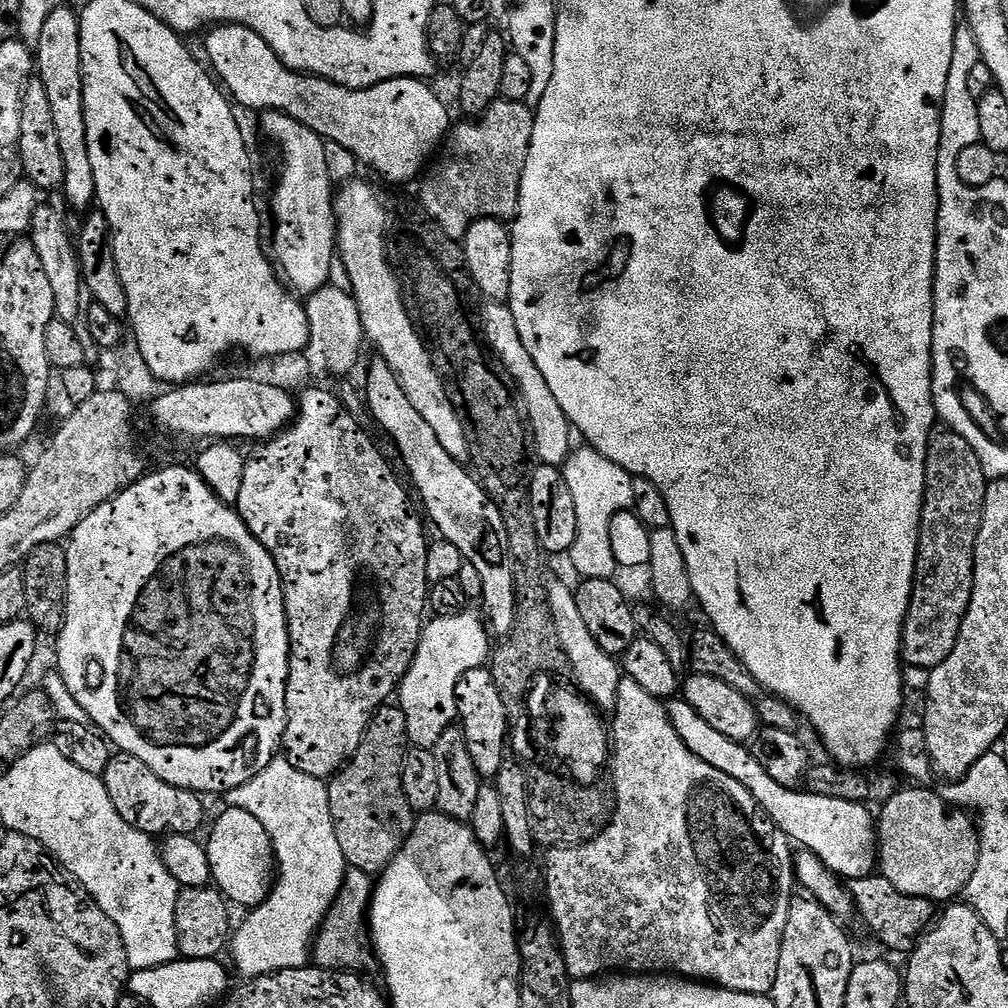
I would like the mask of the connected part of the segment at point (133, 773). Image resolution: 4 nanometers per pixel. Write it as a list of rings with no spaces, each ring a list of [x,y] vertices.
[[[117,751],[110,758],[110,766],[106,766],[103,777],[106,794],[110,794],[110,802],[114,802],[114,810],[122,814],[122,822],[130,822],[134,830],[145,832],[149,838],[165,836],[196,836],[204,824],[204,804],[201,793],[182,790],[178,786],[170,786],[170,782],[162,782],[146,762],[141,762],[130,754]]]

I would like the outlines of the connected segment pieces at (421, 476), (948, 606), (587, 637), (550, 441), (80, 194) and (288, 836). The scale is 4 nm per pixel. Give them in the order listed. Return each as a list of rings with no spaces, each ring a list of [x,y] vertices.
[[[376,358],[368,372],[364,400],[377,424],[396,444],[400,456],[410,472],[417,492],[443,539],[454,543],[465,561],[480,575],[482,619],[491,635],[503,638],[510,634],[516,613],[514,574],[508,553],[506,530],[498,506],[485,492],[479,479],[463,469],[464,466],[450,457],[427,425],[422,414],[410,403],[401,383],[384,360]]]
[[[933,431],[926,450],[926,486],[916,573],[900,639],[905,665],[931,669],[942,666],[950,658],[950,650],[958,642],[958,630],[962,630],[962,618],[966,618],[970,606],[970,594],[974,590],[974,546],[990,483],[970,442],[957,432],[940,431]]]
[[[548,584],[548,601],[550,610],[554,618],[554,626],[558,630],[558,642],[564,651],[563,659],[568,660],[572,667],[572,672],[576,675],[579,691],[587,696],[597,709],[615,709],[618,702],[618,686],[622,679],[622,668],[618,663],[617,657],[606,654],[598,642],[594,642],[594,637],[590,634],[582,614],[578,611],[575,591],[571,587],[567,588],[564,584]]]
[[[488,302],[479,309],[478,328],[484,337],[485,344],[500,361],[505,372],[514,381],[522,407],[528,418],[530,444],[534,456],[540,464],[563,465],[568,453],[573,451],[572,423],[566,418],[562,406],[558,406],[558,398],[554,398],[550,386],[546,386],[546,378],[542,378],[542,370],[534,366],[534,358],[530,358],[530,350],[522,344],[522,334],[518,334],[518,322],[514,322],[512,309],[504,302]]]
[[[63,6],[49,14],[48,19],[43,23],[42,36],[39,38],[37,46],[34,49],[34,68],[38,73],[38,79],[42,82],[42,86],[46,86],[46,95],[50,101],[50,111],[52,111],[54,126],[58,133],[58,143],[62,149],[62,166],[66,166],[66,174],[64,175],[62,185],[64,200],[74,211],[80,212],[79,214],[87,213],[96,204],[96,187],[94,186],[94,169],[90,162],[90,146],[86,146],[86,110],[84,109],[84,79],[82,78],[82,34],[80,33],[80,17],[77,9],[74,10],[70,6]]]
[[[277,758],[250,782],[227,792],[226,800],[246,810],[246,814],[254,814],[266,826],[278,869],[268,900],[251,909],[244,925],[235,929],[230,940],[232,960],[244,978],[305,967],[317,931],[338,898],[346,871],[342,846],[338,846],[338,834],[334,834],[334,818],[330,818],[327,783]]]

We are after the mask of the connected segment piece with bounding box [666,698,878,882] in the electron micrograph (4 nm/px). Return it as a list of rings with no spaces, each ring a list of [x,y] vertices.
[[[673,698],[667,701],[666,707],[674,730],[678,730],[678,738],[686,742],[690,754],[702,758],[702,762],[714,766],[714,770],[722,770],[722,774],[734,778],[734,782],[742,782],[742,786],[750,790],[756,805],[776,823],[778,830],[788,835],[793,845],[814,853],[844,882],[866,878],[877,871],[878,820],[868,804],[846,802],[842,798],[826,798],[799,787],[778,786],[778,782],[774,782],[774,778],[762,770],[751,747],[734,738],[726,738],[726,734],[714,730],[714,726],[710,726],[710,722],[706,722],[706,718],[702,718],[702,714],[690,706],[690,702]]]

